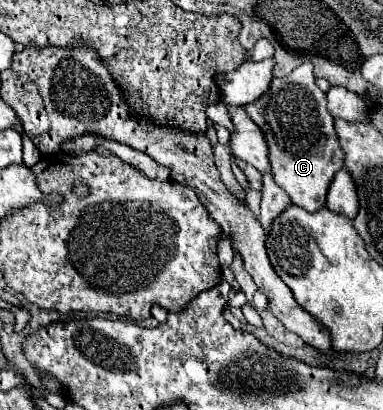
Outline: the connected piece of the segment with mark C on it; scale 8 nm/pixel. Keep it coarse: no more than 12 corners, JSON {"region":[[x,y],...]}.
{"region":[[312,63],[244,109],[276,185],[322,209],[344,151]]}

